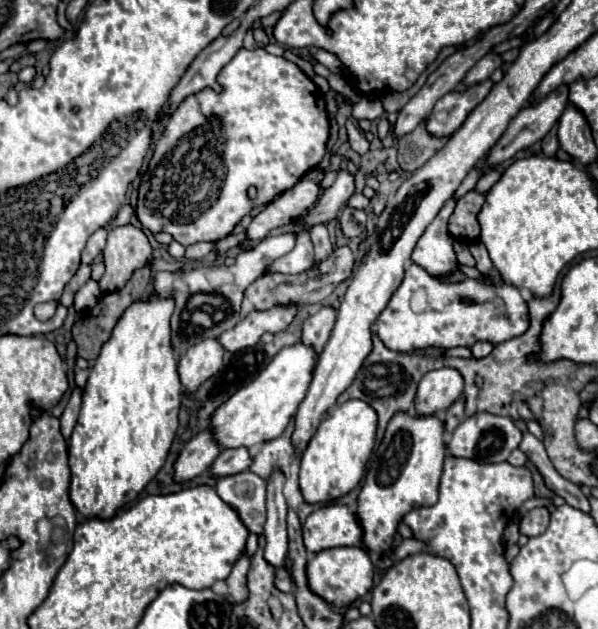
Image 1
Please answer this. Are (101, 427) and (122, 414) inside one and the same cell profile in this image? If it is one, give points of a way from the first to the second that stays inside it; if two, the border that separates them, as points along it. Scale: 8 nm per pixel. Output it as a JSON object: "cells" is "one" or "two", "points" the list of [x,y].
{"cells":"one","points":[[111,421]]}

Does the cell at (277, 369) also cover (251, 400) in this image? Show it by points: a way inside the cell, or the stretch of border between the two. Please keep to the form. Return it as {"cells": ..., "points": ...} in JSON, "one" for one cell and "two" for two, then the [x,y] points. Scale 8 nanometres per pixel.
{"cells":"one","points":[[263,379],[252,400]]}

